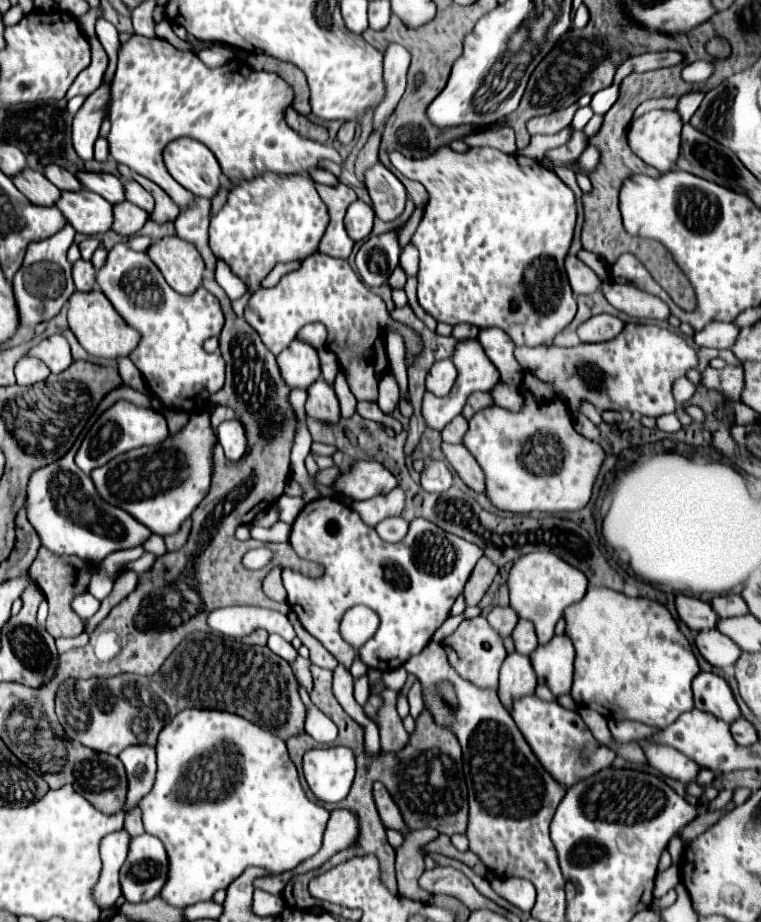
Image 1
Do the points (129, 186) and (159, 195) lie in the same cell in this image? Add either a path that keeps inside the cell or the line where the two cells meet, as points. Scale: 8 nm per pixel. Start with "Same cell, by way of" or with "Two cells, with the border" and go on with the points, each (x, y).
Two cells, with the border (133, 180), (137, 181), (137, 183), (140, 183), (152, 195), (152, 198), (155, 200), (154, 207), (152, 208), (150, 214), (148, 214)

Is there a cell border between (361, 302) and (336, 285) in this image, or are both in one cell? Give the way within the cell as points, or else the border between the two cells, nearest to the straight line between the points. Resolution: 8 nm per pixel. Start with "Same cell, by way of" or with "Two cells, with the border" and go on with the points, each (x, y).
Same cell, by way of (354, 305)

